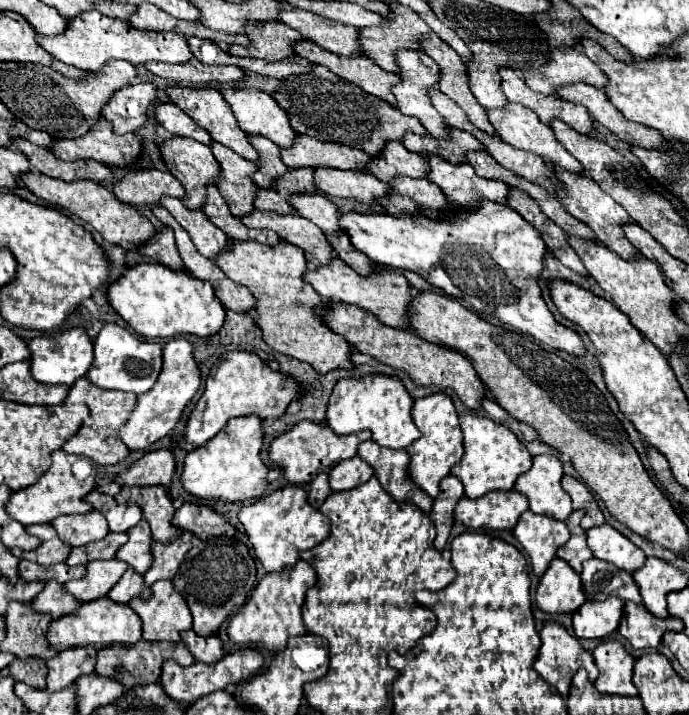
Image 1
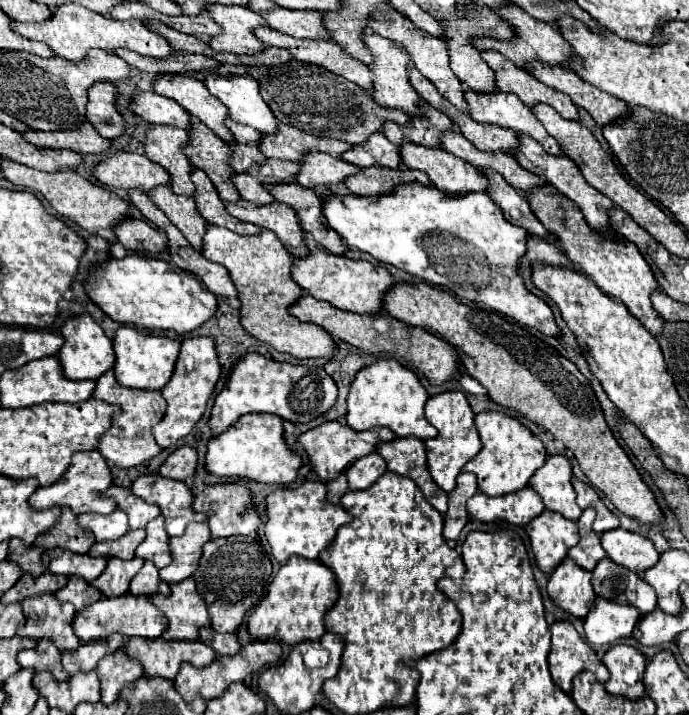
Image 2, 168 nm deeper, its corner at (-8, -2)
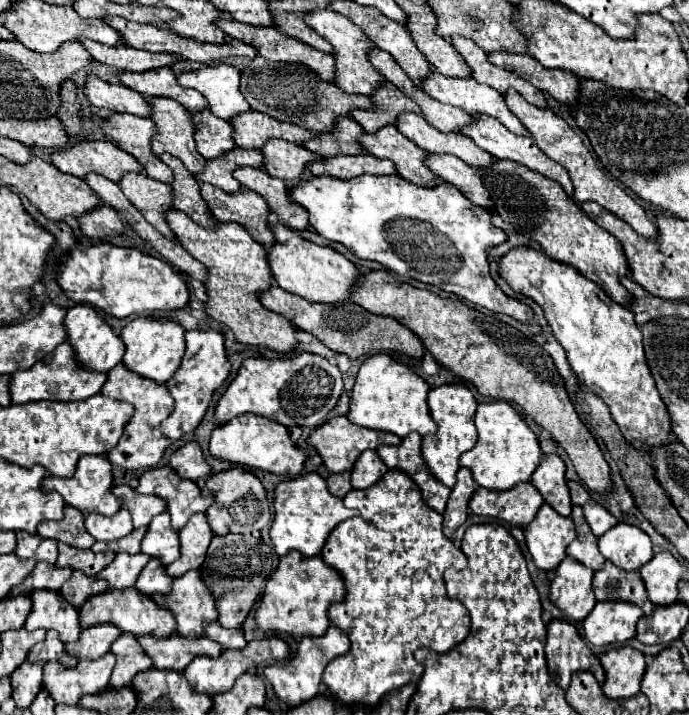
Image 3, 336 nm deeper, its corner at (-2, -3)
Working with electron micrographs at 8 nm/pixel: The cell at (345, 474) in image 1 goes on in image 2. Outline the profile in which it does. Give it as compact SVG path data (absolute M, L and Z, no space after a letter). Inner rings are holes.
M373 452L371 456L363 456L363 460L357 460L355 464L351 464L351 468L347 470L347 478L349 478L349 488L351 490L365 490L371 484L375 484L375 480L379 476L383 476L387 472L385 460Z

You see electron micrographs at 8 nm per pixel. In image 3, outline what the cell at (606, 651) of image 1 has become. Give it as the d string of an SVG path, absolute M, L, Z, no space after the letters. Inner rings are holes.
M617 647L599 655L605 669L603 693L609 699L627 699L639 693L639 683L645 673L645 657L633 647Z

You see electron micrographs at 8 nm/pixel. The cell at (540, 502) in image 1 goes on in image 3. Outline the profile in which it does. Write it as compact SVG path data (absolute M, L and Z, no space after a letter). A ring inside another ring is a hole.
M551 453L545 455L541 465L535 469L531 483L539 489L545 503L551 505L559 515L569 517L571 515L571 499L565 479L565 463L559 455Z

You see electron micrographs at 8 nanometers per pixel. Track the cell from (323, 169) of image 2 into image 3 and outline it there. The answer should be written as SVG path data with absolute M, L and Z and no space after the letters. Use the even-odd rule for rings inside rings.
M283 139L267 141L267 145L261 151L265 155L267 173L285 181L301 179L301 175L307 171L307 165L323 161L317 153L305 149L303 145L287 143Z

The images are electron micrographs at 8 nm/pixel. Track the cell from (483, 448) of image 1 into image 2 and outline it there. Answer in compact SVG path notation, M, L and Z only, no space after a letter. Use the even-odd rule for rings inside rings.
M481 412L475 416L475 426L481 436L481 450L465 464L465 472L473 472L479 482L479 490L487 496L503 496L517 492L529 484L535 470L547 460L543 442L531 434L519 420L503 412Z

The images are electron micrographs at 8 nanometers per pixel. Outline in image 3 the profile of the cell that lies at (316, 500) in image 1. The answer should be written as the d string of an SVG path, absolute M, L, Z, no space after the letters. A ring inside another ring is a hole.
M349 473L329 475L329 477L327 477L327 485L329 485L329 491L331 491L335 497L345 497L345 495L351 491Z

